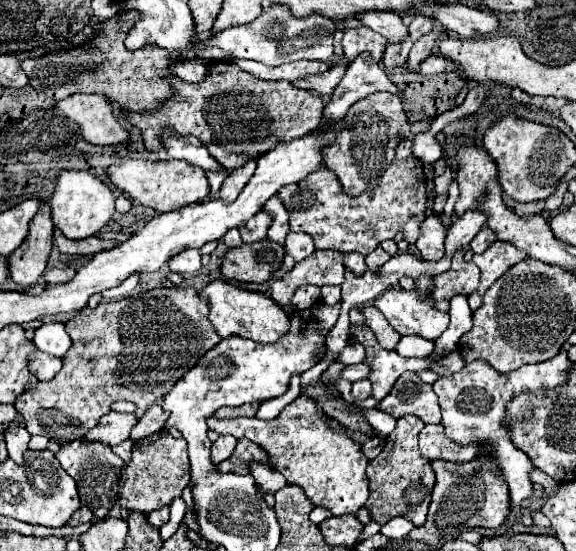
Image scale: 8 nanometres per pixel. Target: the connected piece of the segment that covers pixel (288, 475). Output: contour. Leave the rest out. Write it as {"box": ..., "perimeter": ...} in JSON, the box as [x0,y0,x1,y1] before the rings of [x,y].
{"box":[208,394,370,516],"perimeter":[[[300,394],[294,402],[290,402],[290,406],[286,406],[274,420],[208,418],[208,426],[218,434],[232,434],[234,438],[244,436],[256,442],[268,452],[272,468],[282,472],[288,484],[300,486],[314,506],[328,508],[334,516],[356,514],[370,496],[366,476],[369,460],[363,454],[360,444],[328,430],[314,400],[306,394]]]}

